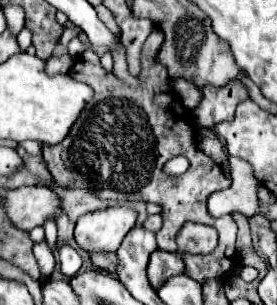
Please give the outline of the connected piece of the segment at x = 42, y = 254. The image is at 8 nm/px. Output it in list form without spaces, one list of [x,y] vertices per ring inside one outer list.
[[[46,241],[34,245],[34,255],[36,255],[36,261],[38,261],[40,271],[42,271],[42,279],[40,279],[40,283],[46,283],[46,281],[50,279],[52,271],[54,271],[54,265],[56,265],[54,255],[52,255],[52,251],[48,249]]]

